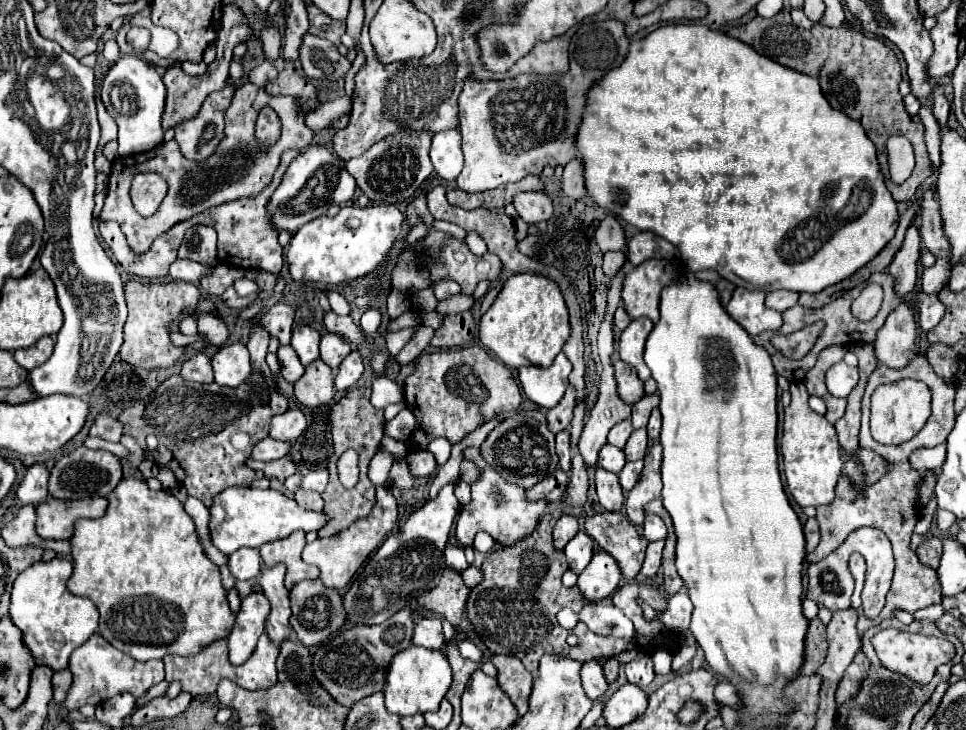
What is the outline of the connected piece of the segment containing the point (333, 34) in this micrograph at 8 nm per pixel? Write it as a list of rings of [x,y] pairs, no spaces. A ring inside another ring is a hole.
[[[307,5],[307,11],[309,11],[309,21],[311,21],[309,33],[315,35],[315,37],[323,37],[323,39],[331,41],[335,47],[339,47],[341,45],[341,35],[345,33],[345,23],[327,17],[315,5]]]

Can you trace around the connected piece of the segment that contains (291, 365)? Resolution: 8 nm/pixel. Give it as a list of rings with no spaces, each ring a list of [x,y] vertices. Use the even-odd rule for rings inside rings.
[[[285,345],[285,347],[279,347],[277,351],[277,357],[279,357],[279,363],[281,363],[281,375],[289,381],[289,383],[295,383],[297,379],[303,377],[303,371],[305,367],[301,365],[295,349],[291,345]]]

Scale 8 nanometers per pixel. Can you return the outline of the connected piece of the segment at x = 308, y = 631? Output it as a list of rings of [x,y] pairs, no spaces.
[[[313,579],[313,581],[301,581],[297,583],[291,593],[291,627],[297,635],[297,639],[311,647],[311,645],[321,645],[327,639],[331,639],[347,621],[347,613],[343,609],[343,597],[339,595],[337,589],[329,589],[321,583],[321,579]]]

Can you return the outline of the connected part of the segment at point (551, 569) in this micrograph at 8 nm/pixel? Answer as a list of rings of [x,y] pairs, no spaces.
[[[553,509],[551,513],[545,513],[529,537],[523,537],[511,547],[493,549],[485,557],[487,563],[481,565],[485,581],[473,587],[467,599],[469,621],[475,625],[475,631],[481,635],[487,649],[493,655],[517,655],[531,675],[537,673],[539,659],[545,653],[563,655],[585,663],[599,655],[619,655],[621,651],[635,647],[633,639],[597,635],[581,621],[575,625],[579,647],[569,647],[565,643],[567,631],[557,623],[557,613],[563,607],[569,607],[579,613],[587,599],[581,597],[577,587],[567,589],[561,583],[561,575],[567,571],[567,561],[561,551],[555,551],[551,531],[555,521],[563,513],[563,509]]]

